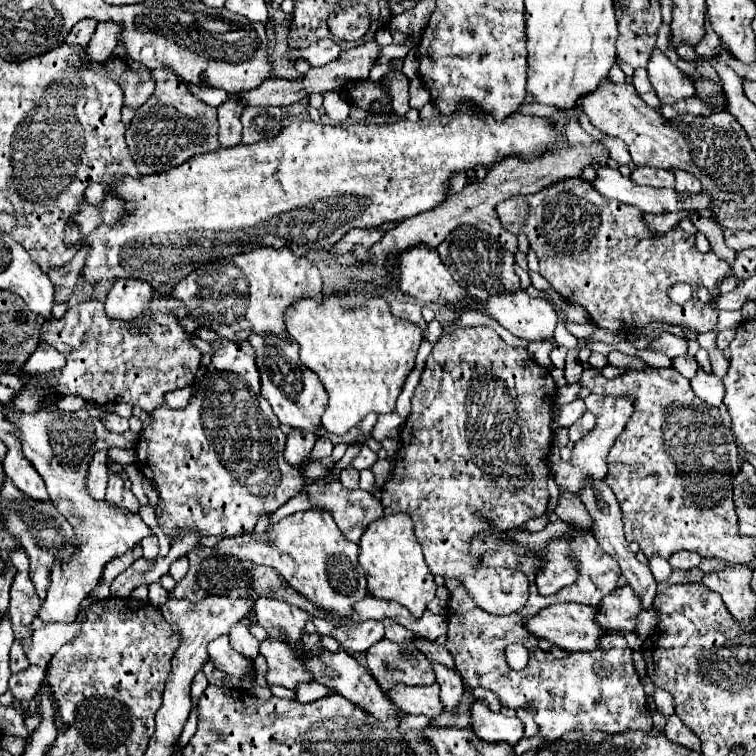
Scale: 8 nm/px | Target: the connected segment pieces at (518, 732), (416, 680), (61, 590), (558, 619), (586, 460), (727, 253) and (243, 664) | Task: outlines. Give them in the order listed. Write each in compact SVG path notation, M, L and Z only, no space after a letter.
M473 702L469 718L473 720L473 732L485 742L507 742L515 746L523 738L523 722L519 718L505 718L501 712L491 712L483 702Z
M387 638L373 644L367 652L371 676L383 690L389 684L433 684L435 672L429 658L415 644L395 644Z
M7 404L3 412L5 412L5 420L15 424L17 428L15 436L21 440L23 454L43 478L51 502L55 504L55 508L59 508L59 512L67 518L67 522L73 526L73 532L75 532L73 536L75 552L63 562L53 564L51 584L47 590L45 604L41 606L39 618L45 624L73 622L81 600L87 598L97 586L103 564L139 546L145 536L151 536L149 526L141 520L139 514L117 512L117 508L109 508L109 502L97 504L95 500L89 500L89 494L85 492L85 468L89 466L89 460L93 458L93 454L98 450L113 447L135 448L137 434L131 430L123 434L111 434L97 418L89 416L85 408L77 412L43 408L43 410L35 410L33 414L25 414L13 408L13 404Z
M551 604L545 610L541 610L535 616L529 616L523 620L523 626L531 636L537 640L551 642L553 648L561 648L565 652L585 652L593 650L597 646L597 640L603 636L603 628L595 622L597 608L583 606L583 604Z
M589 394L585 398L585 406L597 418L595 430L587 438L583 438L581 442L575 444L571 462L559 460L559 462L551 464L551 470L553 470L553 476L555 476L555 484L559 486L559 490L561 492L571 492L575 496L579 496L579 492L587 486L587 480L603 480L607 476L607 454L609 454L611 446L615 444L617 436L623 432L627 420L633 414L633 402L631 402L631 398L603 396L603 398L595 400L595 394Z
M693 216L691 222L699 228L699 232L703 232L703 234L707 236L707 240L709 240L709 244L711 244L711 250L713 250L719 258L727 260L729 266L733 266L735 252L733 252L731 248L727 248L725 242L723 242L723 228L721 228L719 224L715 224L713 220L701 220L699 216Z
M219 636L209 644L209 656L215 662L219 670L223 670L227 676L245 678L255 670L255 664L251 658L241 656L229 646L229 636Z

